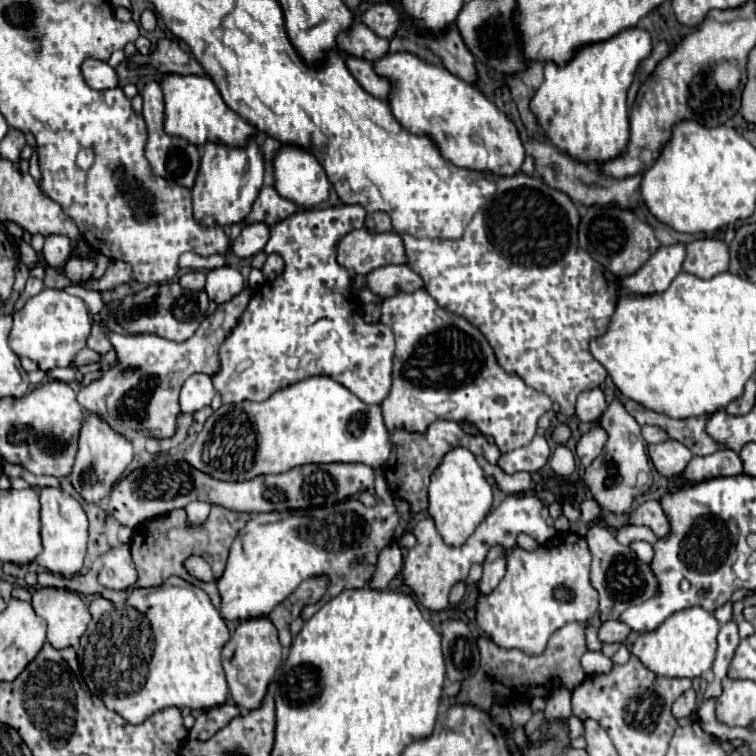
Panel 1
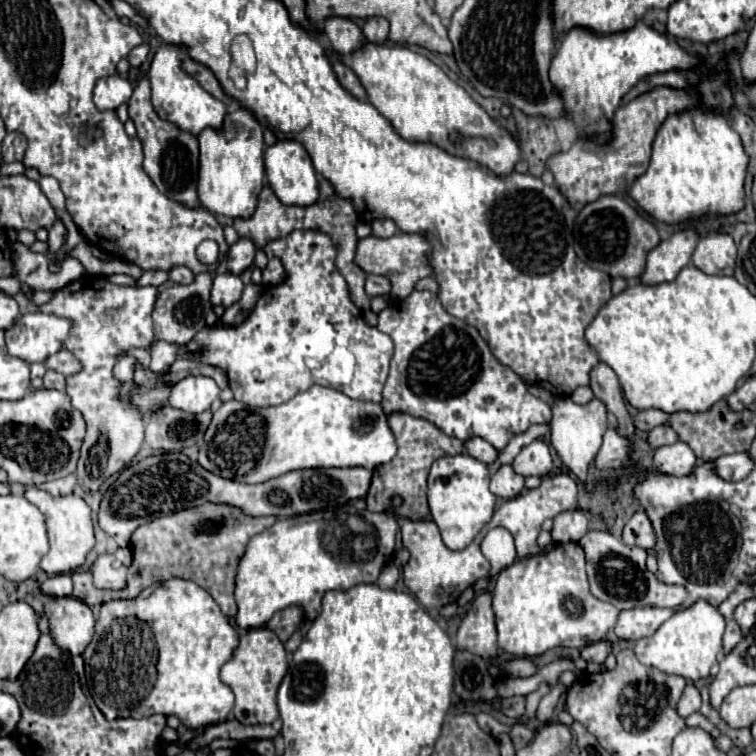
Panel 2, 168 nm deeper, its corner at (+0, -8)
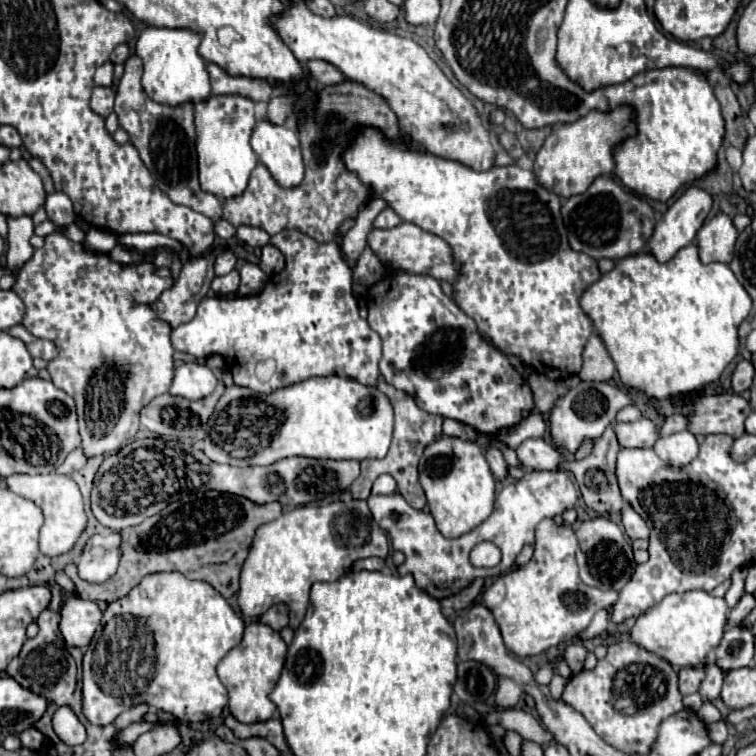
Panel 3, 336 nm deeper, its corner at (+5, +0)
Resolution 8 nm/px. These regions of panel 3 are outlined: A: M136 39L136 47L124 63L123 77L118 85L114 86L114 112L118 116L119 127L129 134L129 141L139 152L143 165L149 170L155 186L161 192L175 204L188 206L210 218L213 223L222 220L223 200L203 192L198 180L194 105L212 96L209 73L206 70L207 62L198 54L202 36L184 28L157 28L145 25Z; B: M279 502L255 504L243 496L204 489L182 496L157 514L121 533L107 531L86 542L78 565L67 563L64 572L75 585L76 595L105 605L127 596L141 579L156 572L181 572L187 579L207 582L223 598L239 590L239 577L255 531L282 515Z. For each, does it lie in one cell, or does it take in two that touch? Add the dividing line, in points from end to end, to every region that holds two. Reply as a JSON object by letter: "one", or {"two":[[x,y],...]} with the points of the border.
{"A":{"two":[[132,52],[142,63],[142,90],[148,96],[163,104],[189,101],[193,105]]},"B":{"two":[[120,533],[121,555],[112,576],[101,582],[86,583],[77,573],[78,565]]}}

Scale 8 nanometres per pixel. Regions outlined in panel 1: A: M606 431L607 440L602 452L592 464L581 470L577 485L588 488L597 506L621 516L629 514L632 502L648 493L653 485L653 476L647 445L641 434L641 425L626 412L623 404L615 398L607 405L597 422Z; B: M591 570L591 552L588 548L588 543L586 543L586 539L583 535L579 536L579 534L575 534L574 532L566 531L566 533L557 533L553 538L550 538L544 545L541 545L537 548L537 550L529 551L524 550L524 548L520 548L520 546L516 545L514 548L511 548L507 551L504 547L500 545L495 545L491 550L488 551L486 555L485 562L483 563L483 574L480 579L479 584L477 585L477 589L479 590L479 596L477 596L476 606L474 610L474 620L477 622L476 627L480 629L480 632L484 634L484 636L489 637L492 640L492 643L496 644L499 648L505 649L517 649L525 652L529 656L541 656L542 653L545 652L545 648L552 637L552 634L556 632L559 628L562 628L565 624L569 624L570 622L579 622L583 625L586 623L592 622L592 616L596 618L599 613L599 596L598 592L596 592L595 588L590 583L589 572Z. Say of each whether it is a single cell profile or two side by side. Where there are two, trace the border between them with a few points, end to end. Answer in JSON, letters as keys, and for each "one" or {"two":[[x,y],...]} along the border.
{"A":"one","B":{"two":[[507,551],[506,567],[503,576],[490,591],[479,593]]}}

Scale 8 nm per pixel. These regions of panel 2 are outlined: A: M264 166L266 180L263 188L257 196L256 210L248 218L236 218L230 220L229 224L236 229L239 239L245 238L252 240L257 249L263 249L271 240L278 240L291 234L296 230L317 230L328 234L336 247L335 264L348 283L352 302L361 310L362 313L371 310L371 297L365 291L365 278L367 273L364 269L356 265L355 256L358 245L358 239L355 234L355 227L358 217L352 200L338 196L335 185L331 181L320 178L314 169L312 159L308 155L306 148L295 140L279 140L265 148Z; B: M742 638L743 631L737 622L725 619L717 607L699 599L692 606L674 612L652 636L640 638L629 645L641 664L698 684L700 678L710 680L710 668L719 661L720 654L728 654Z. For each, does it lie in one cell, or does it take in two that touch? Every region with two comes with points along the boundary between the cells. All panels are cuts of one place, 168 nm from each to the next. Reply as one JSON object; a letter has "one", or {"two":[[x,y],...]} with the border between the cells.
{"A":{"two":[[320,178],[318,180],[317,198],[308,205],[283,203],[265,182]]},"B":{"two":[[727,619],[722,635],[722,653]]}}

